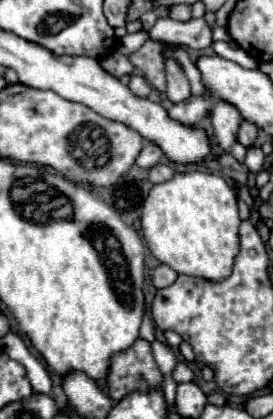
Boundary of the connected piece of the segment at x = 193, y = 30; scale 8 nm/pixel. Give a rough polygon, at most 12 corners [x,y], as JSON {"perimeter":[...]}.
{"perimeter":[[160,17],[150,37],[166,45],[206,49],[212,27],[206,19],[186,23]]}

